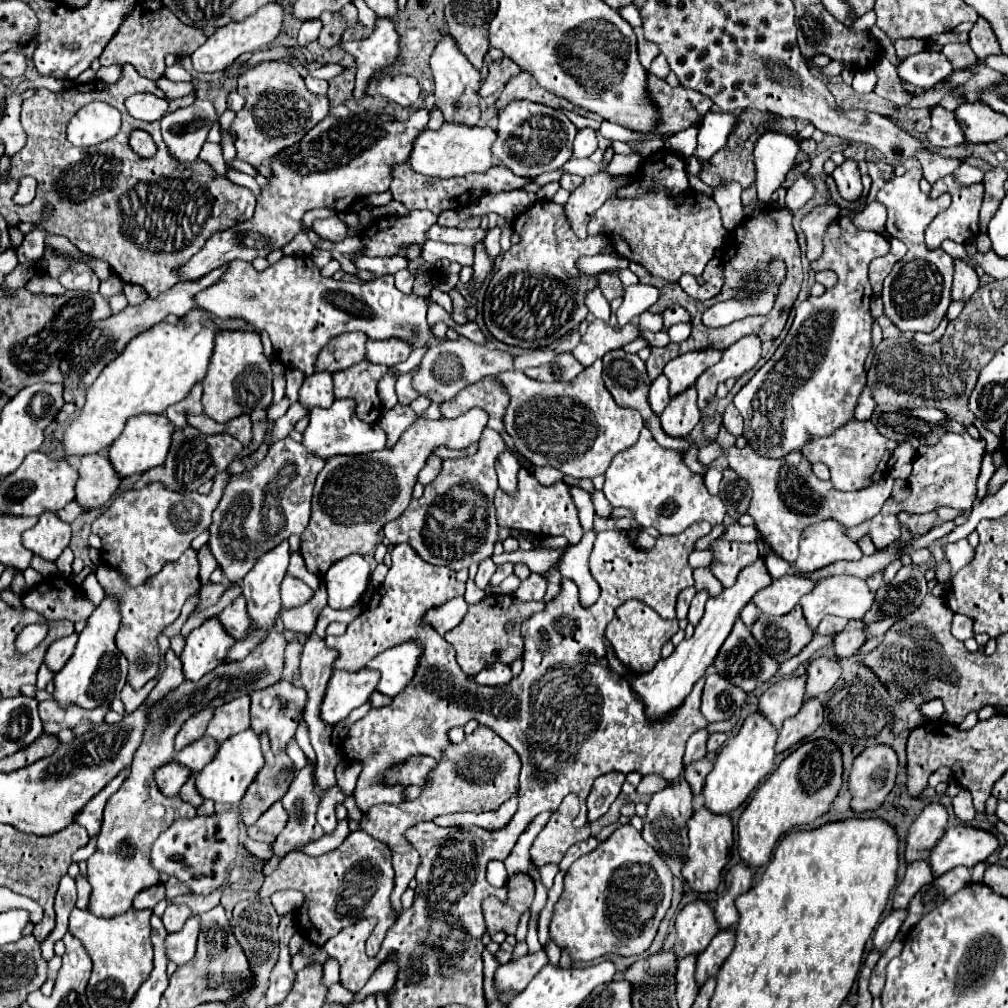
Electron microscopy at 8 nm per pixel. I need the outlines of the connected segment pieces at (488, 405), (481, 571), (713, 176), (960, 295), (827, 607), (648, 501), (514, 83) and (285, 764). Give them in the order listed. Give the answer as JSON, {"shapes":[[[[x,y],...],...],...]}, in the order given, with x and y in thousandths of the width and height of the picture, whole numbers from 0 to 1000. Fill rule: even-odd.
{"shapes":[[[[482,374],[466,384],[460,384],[446,398],[438,400],[437,408],[438,414],[450,416],[468,404],[478,404],[480,408],[484,408],[486,412],[484,424],[494,430],[500,430],[498,412],[500,412],[500,404],[504,404],[504,390],[500,388],[500,384],[496,384],[490,376]]],[[[484,553],[482,557],[478,557],[474,562],[474,567],[470,575],[472,580],[478,585],[481,584],[491,566],[492,561],[490,561],[488,553]]],[[[740,108],[732,114],[732,120],[730,120],[730,126],[728,130],[722,134],[722,142],[718,148],[714,148],[710,154],[706,154],[704,158],[696,160],[696,170],[694,170],[694,180],[698,180],[700,184],[704,186],[710,186],[714,180],[732,180],[736,184],[736,188],[742,188],[744,184],[749,180],[749,166],[747,161],[747,147],[748,142],[754,138],[754,134],[758,130],[772,130],[776,134],[788,134],[790,130],[790,124],[788,124],[788,118],[774,118],[774,116],[766,116],[766,114],[760,114],[760,112],[754,112],[750,108]],[[770,120],[770,128],[764,126],[764,122]]],[[[956,259],[946,261],[946,281],[942,289],[944,299],[960,299],[964,291],[970,287],[970,273],[964,265],[960,265]]],[[[825,570],[813,574],[810,582],[794,594],[802,620],[812,622],[817,610],[833,610],[837,614],[853,614],[865,602],[865,586],[857,574],[845,570]]],[[[637,426],[635,436],[627,447],[611,451],[599,473],[601,477],[597,489],[605,501],[625,505],[637,523],[649,523],[657,531],[673,531],[688,517],[702,517],[704,521],[712,521],[720,509],[718,499],[702,489],[698,473],[687,469],[681,463],[677,447],[655,443],[643,426]]],[[[516,70],[514,74],[510,74],[510,76],[502,82],[502,88],[498,90],[498,94],[496,94],[494,100],[492,100],[492,106],[494,106],[494,108],[496,108],[496,106],[502,106],[504,102],[508,102],[508,100],[512,100],[512,98],[526,98],[526,100],[532,100],[532,102],[540,102],[540,104],[544,104],[544,106],[548,106],[548,108],[569,110],[569,112],[573,112],[573,114],[577,114],[577,116],[595,118],[593,114],[589,114],[589,112],[585,112],[585,110],[579,110],[579,108],[575,108],[575,106],[569,106],[565,100],[560,100],[560,98],[552,96],[550,92],[538,88],[538,86],[534,84],[534,80],[532,80],[526,72],[522,72],[522,70]]],[[[258,729],[258,737],[264,757],[252,771],[254,775],[250,775],[244,783],[242,793],[236,799],[240,816],[252,816],[254,813],[258,813],[258,807],[278,795],[280,789],[286,785],[288,775],[292,773],[292,761],[288,751],[282,745],[272,747],[268,743],[266,729]]]]}

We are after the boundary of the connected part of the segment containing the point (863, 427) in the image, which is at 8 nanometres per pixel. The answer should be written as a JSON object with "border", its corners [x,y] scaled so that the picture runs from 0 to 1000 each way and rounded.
{"border":[[[843,416],[839,422],[835,422],[821,434],[804,436],[794,447],[800,451],[802,457],[813,457],[823,465],[823,477],[831,487],[851,487],[865,479],[863,473],[865,469],[869,469],[873,455],[883,455],[887,443],[889,438],[873,432],[865,418]]]}

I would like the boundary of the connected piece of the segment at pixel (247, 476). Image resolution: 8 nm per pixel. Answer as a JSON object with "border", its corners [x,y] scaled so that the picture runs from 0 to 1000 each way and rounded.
{"border":[[[284,434],[268,441],[264,455],[252,465],[230,471],[218,501],[212,507],[204,539],[226,576],[238,578],[252,563],[254,555],[276,543],[288,531],[300,531],[308,517],[310,483],[319,463],[319,455],[310,455],[298,439]]]}

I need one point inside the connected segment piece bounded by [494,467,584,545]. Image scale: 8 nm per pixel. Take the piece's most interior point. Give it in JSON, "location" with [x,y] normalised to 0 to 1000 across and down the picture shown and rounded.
{"location":[539,507]}

